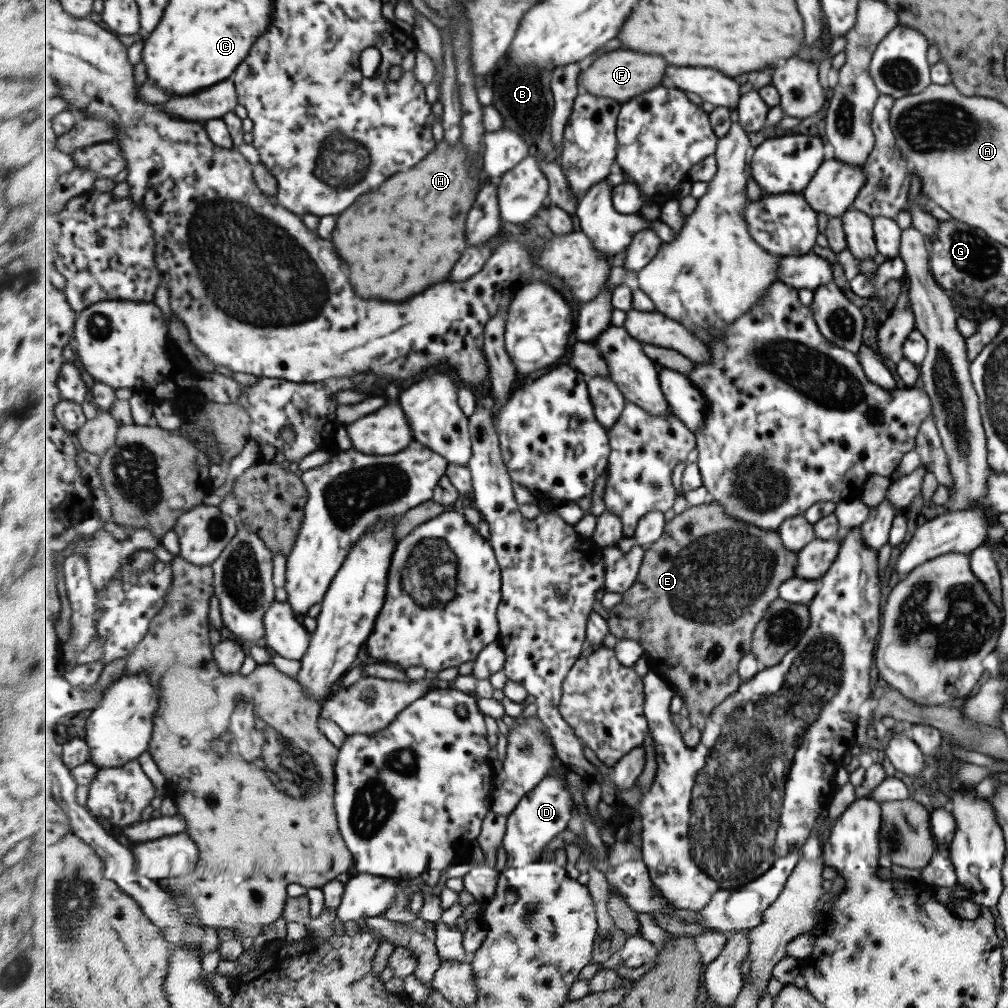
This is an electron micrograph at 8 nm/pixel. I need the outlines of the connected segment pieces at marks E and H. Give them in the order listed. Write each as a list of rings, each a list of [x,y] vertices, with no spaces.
[[[715,501],[689,507],[673,517],[666,524],[663,536],[646,549],[637,582],[627,592],[624,592],[623,600],[615,608],[608,611],[610,632],[618,640],[628,638],[636,641],[644,649],[644,652],[649,656],[650,672],[655,672],[660,678],[669,683],[673,692],[681,692],[687,704],[687,712],[689,712],[692,726],[703,730],[707,726],[707,722],[710,721],[714,710],[721,706],[731,695],[739,692],[745,684],[738,672],[739,665],[743,658],[752,654],[755,629],[758,628],[759,622],[766,616],[767,609],[780,597],[779,587],[796,576],[798,564],[798,553],[789,550],[784,545],[782,535],[778,530],[765,530],[732,517],[726,513],[725,507],[718,505],[718,502]]]
[[[443,139],[436,146],[427,162],[421,162],[415,170],[395,174],[395,178],[371,192],[371,198],[369,192],[363,194],[355,206],[341,214],[341,234],[335,230],[333,242],[337,242],[339,254],[351,266],[351,280],[357,280],[353,286],[363,298],[407,300],[427,286],[443,282],[467,250],[465,224],[477,200],[481,186],[477,175],[481,171],[469,167],[470,154],[463,141],[450,146]]]

